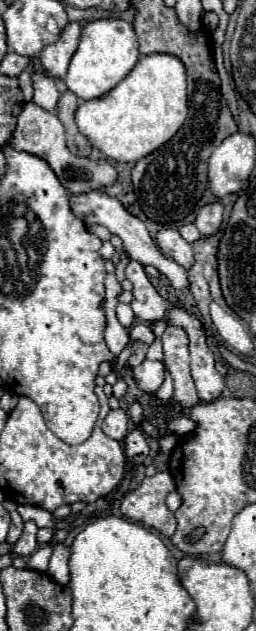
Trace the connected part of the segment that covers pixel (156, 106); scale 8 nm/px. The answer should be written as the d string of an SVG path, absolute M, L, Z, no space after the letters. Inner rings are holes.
M146 54L140 56L132 72L116 88L112 88L100 98L82 102L76 112L76 124L78 130L90 140L90 144L98 148L106 158L114 158L116 162L138 162L142 156L166 144L180 130L186 116L188 96L186 96L186 68L182 60L178 60L178 56L174 54Z

